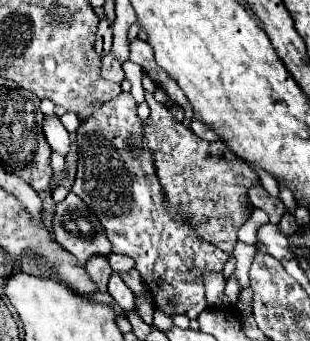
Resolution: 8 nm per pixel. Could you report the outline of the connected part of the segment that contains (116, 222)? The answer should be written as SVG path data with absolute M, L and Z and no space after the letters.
M121 92L119 98L103 104L99 110L95 110L95 114L89 120L85 120L79 126L76 139L77 178L71 186L71 192L77 194L95 212L109 242L113 244L113 252L127 254L135 260L135 270L147 282L155 306L167 316L185 314L189 318L197 318L195 312L203 312L207 308L201 274L209 270L223 270L229 256L223 250L199 238L195 230L187 226L185 214L171 214L171 210L163 206L163 188L159 186L159 178L155 178L155 164L147 146L147 138L143 136L143 122L137 116L135 98L131 98L129 92Z

